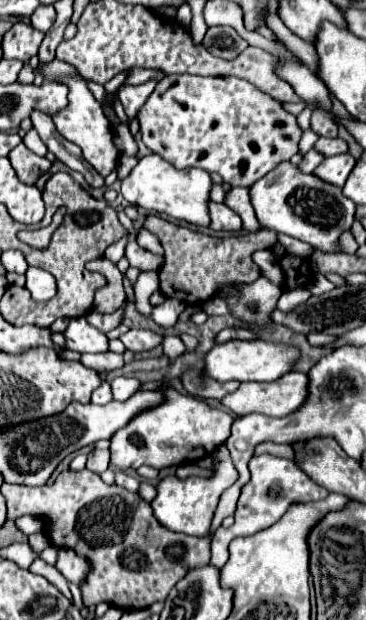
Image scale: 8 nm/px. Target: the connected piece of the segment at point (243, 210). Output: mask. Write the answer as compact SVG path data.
M246 187L230 189L228 195L226 195L226 205L230 209L234 209L242 217L246 231L258 231L258 229L262 229L262 225L256 219L252 201L250 201L250 189L246 189Z

